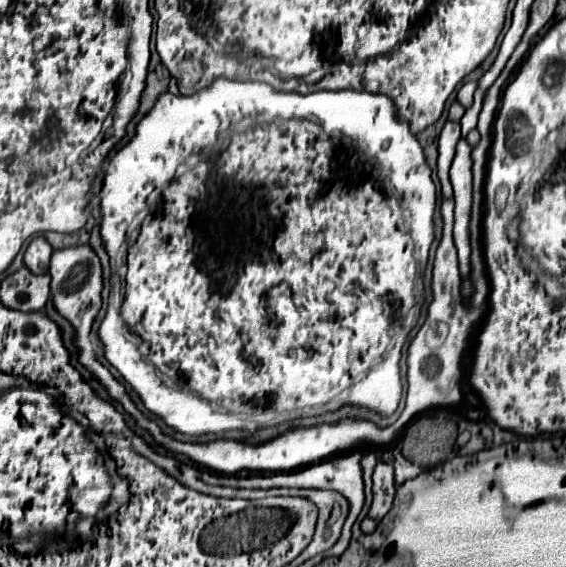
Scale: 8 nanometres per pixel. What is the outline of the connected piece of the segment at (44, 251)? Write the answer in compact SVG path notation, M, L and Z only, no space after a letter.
M43 235L35 237L29 247L25 249L25 255L23 255L23 261L25 261L25 267L31 271L31 273L47 273L49 269L49 259L51 259L51 253L53 253L53 247L47 243L47 239Z

